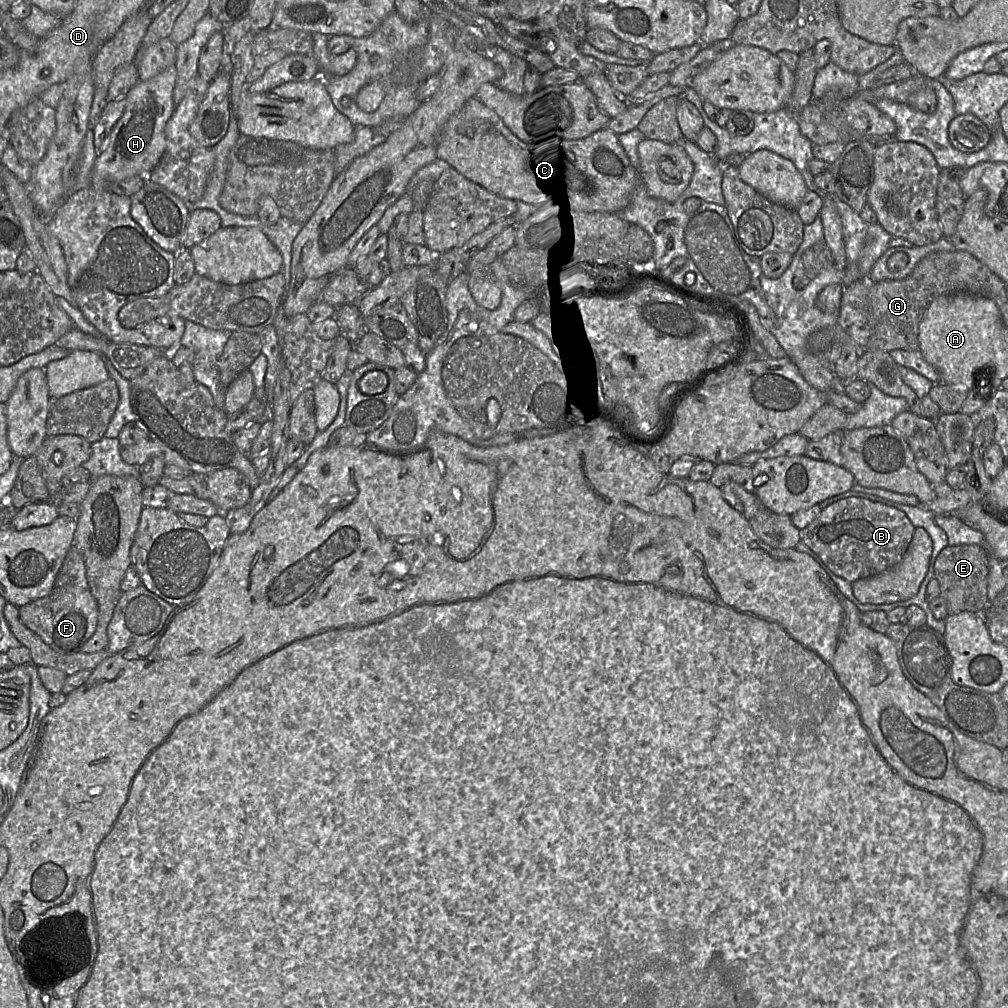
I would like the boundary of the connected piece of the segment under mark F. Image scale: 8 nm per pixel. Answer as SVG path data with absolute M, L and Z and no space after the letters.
M71 547L68 551L52 592L20 609L22 622L59 654L80 652L94 634L98 622L98 605L88 585L86 566L81 553Z

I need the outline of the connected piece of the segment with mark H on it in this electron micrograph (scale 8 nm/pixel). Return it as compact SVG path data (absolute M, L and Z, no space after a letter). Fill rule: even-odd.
M176 65L157 76L139 80L125 95L123 115L113 127L104 150L98 153L91 174L90 186L107 190L117 181L132 176L147 179L147 174L160 161L165 147L165 126L175 111L173 90L177 79Z

